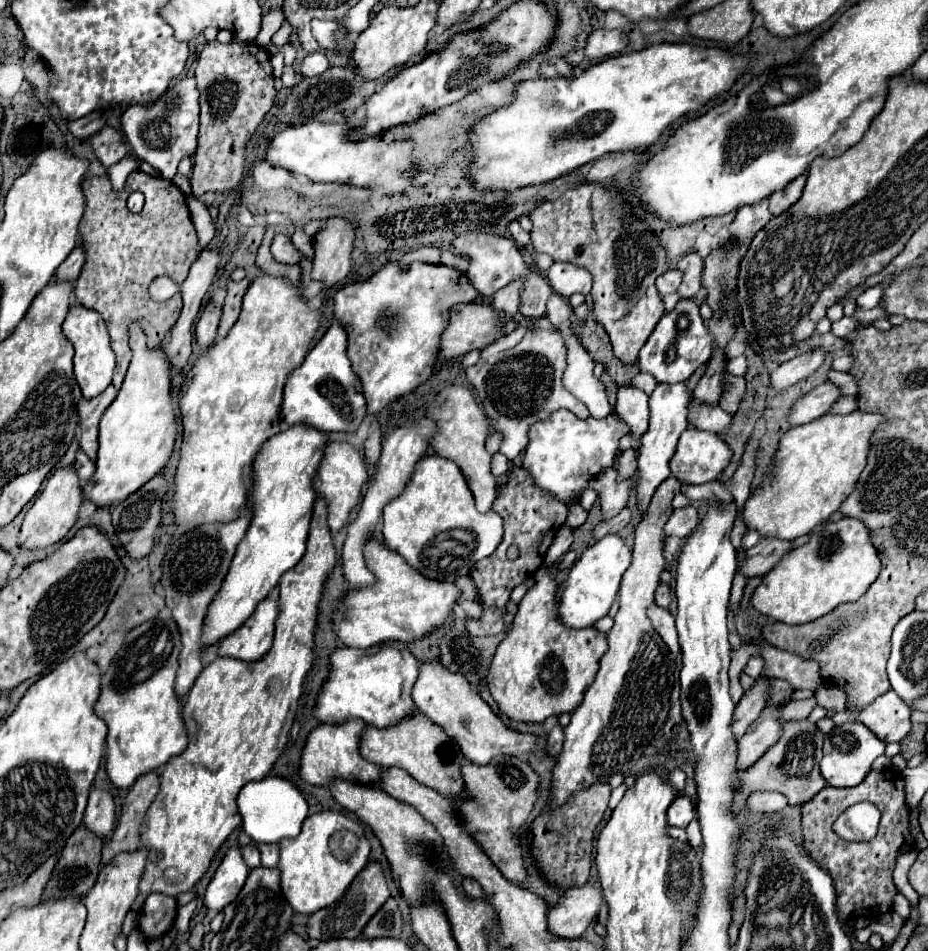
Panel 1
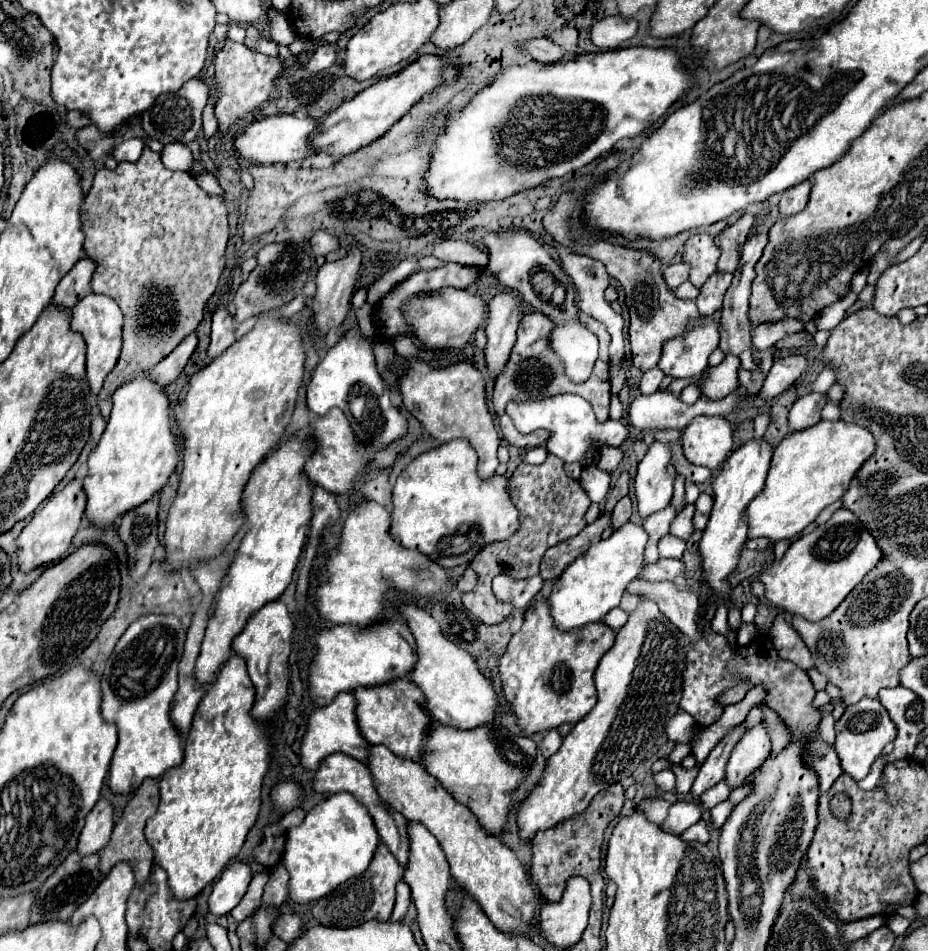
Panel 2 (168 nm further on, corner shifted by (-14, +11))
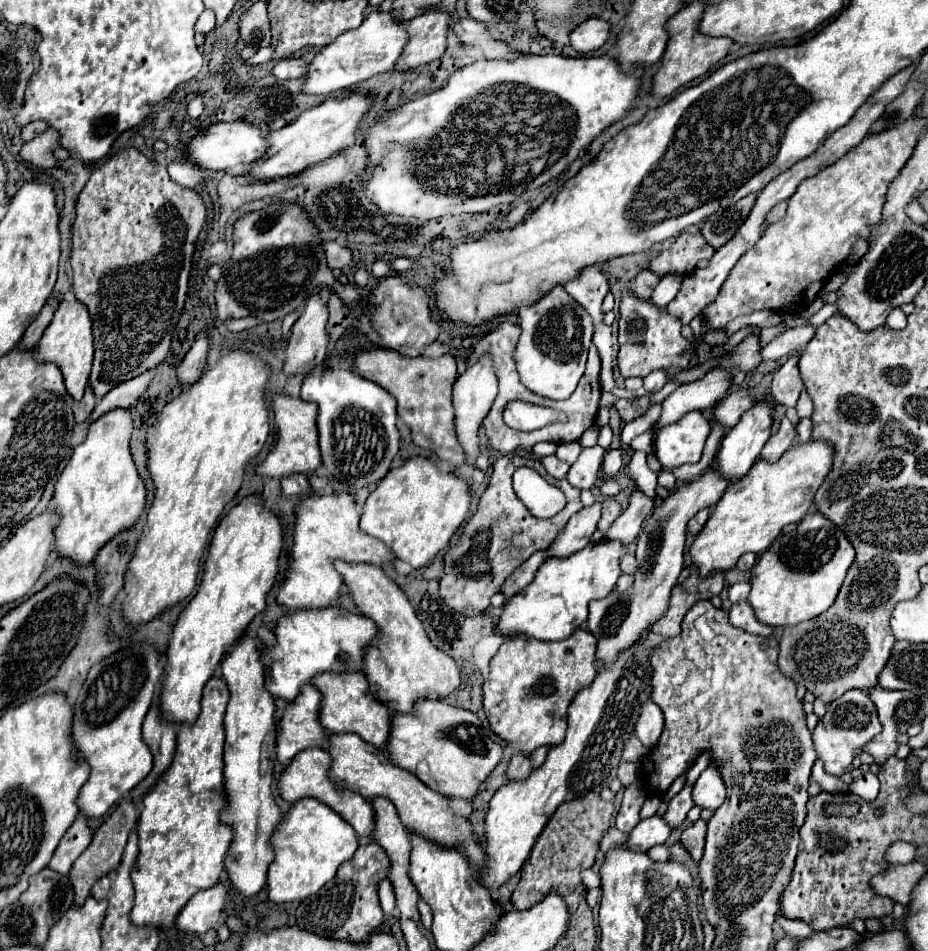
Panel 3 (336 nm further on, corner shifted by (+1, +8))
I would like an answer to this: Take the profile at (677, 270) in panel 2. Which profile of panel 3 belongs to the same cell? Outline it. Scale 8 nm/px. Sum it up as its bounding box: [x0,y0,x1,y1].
[629,269,659,299]

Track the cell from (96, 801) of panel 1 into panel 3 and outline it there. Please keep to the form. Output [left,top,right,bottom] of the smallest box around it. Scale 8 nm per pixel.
[49,815,91,875]

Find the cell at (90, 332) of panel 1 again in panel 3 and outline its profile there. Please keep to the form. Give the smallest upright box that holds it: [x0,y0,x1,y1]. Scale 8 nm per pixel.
[37,301,93,401]

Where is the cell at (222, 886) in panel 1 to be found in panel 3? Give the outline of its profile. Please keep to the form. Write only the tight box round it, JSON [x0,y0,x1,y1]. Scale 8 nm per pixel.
[177,885,227,933]

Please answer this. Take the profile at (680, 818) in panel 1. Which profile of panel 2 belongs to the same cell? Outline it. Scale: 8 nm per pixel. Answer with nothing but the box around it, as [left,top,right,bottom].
[664,798,702,834]

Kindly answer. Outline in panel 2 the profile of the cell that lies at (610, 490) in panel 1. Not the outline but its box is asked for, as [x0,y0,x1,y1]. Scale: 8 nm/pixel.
[612,496,632,528]

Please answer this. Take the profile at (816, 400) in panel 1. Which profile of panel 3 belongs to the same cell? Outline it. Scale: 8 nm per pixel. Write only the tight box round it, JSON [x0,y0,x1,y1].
[757,417,795,463]

